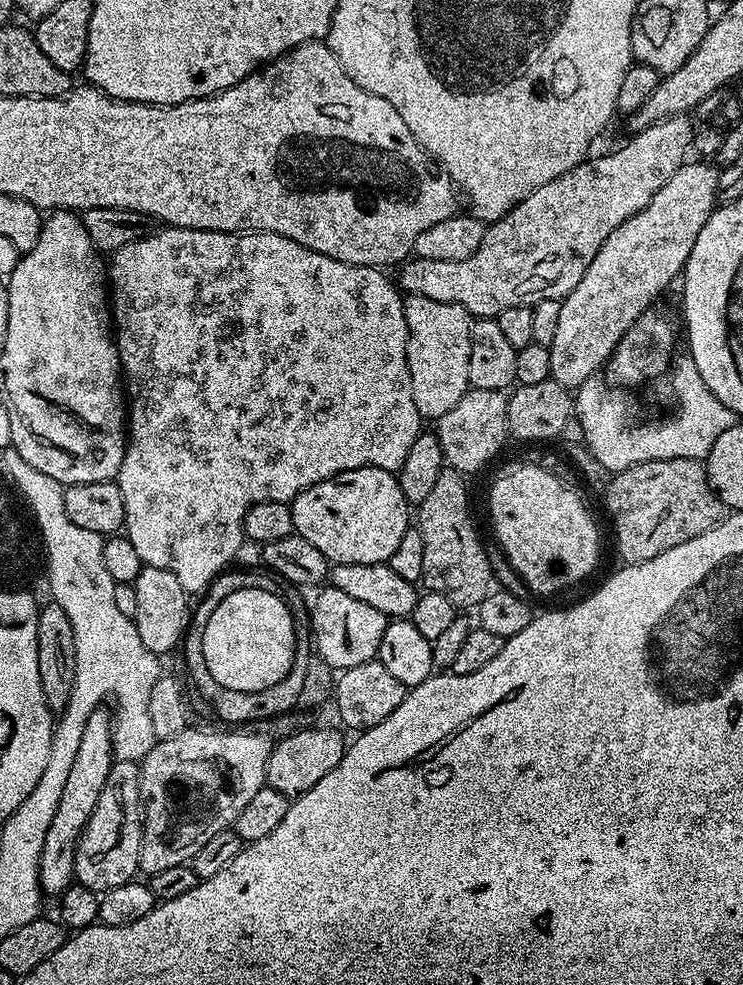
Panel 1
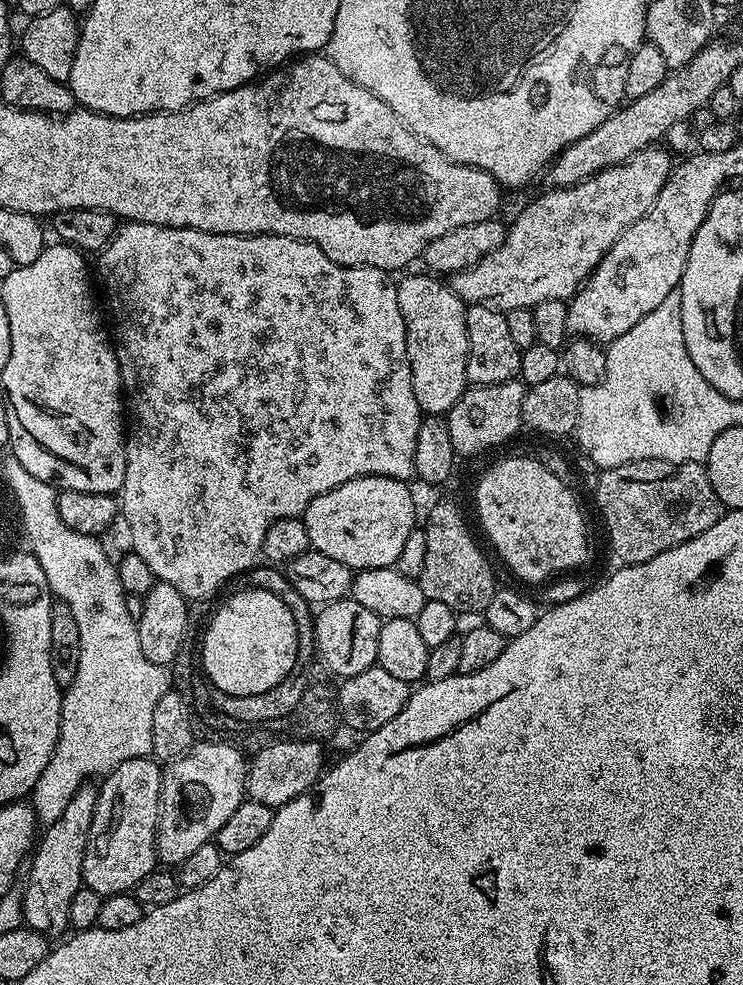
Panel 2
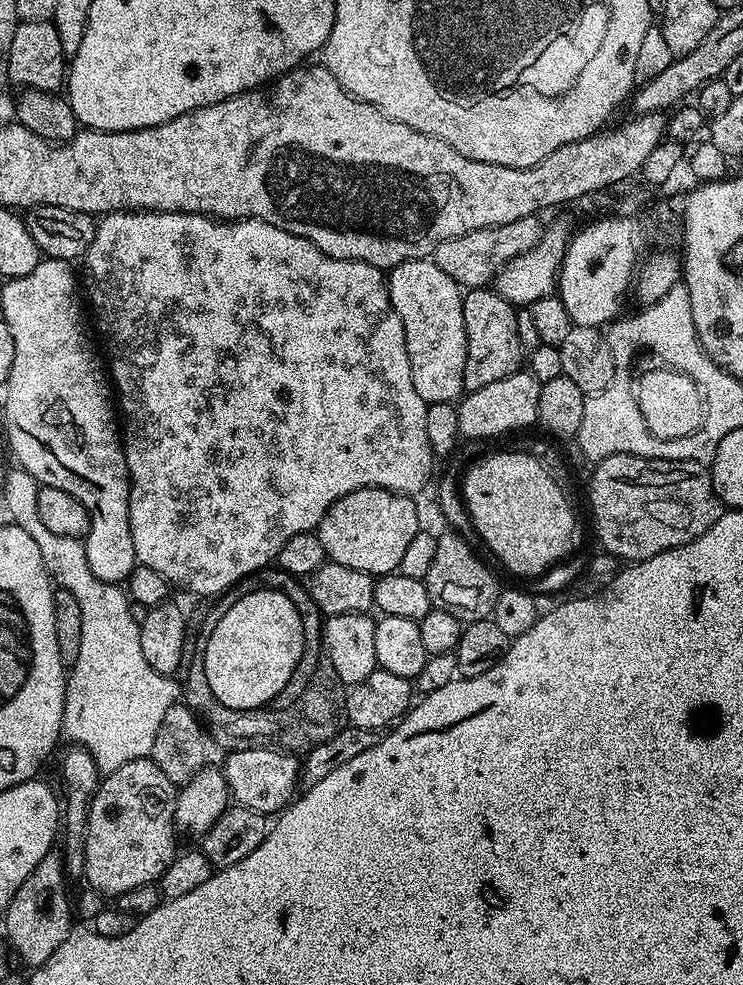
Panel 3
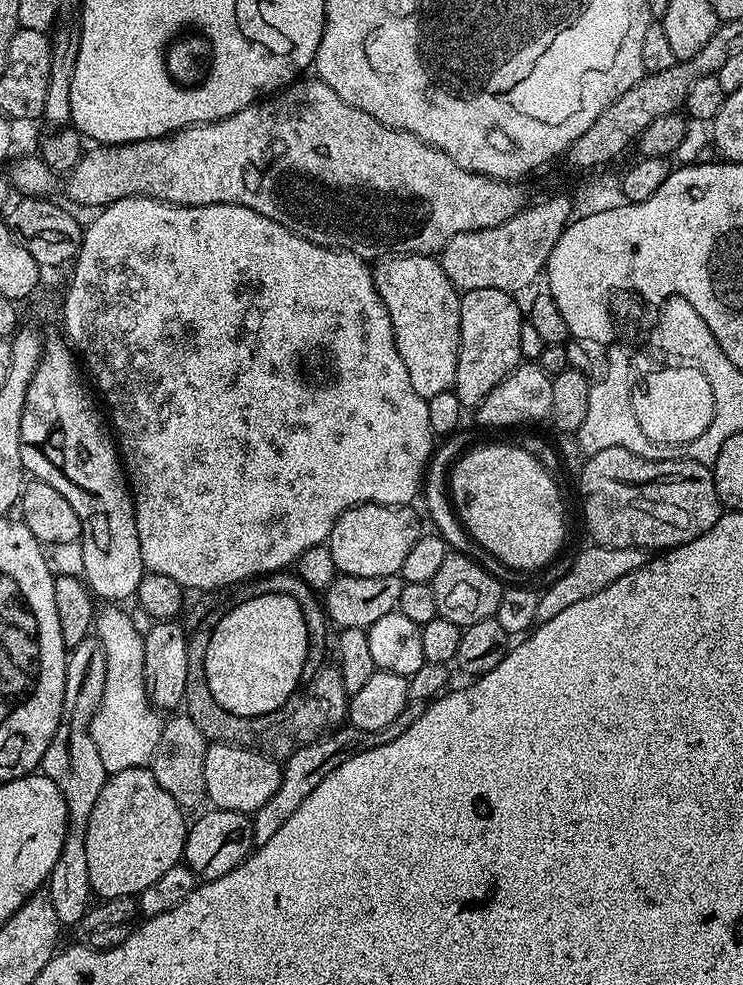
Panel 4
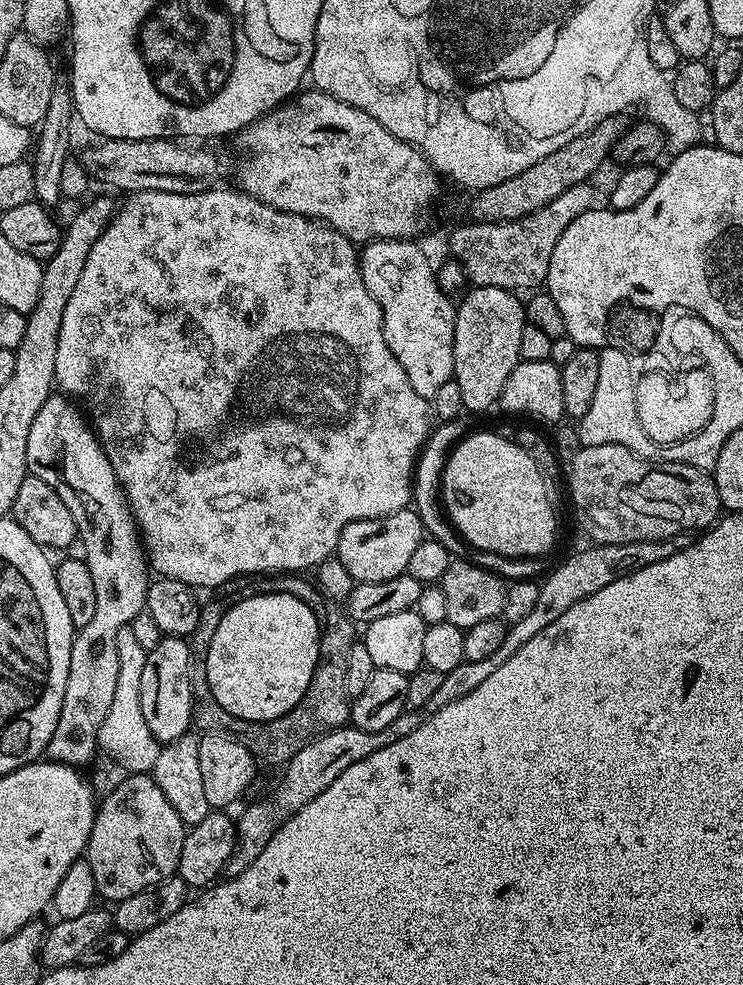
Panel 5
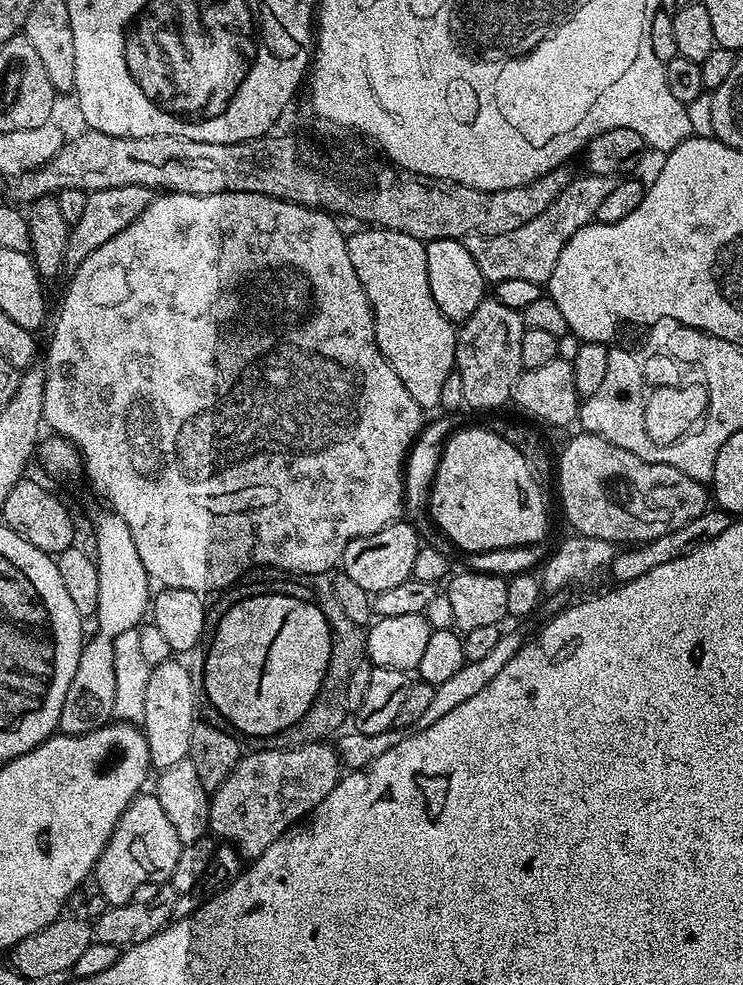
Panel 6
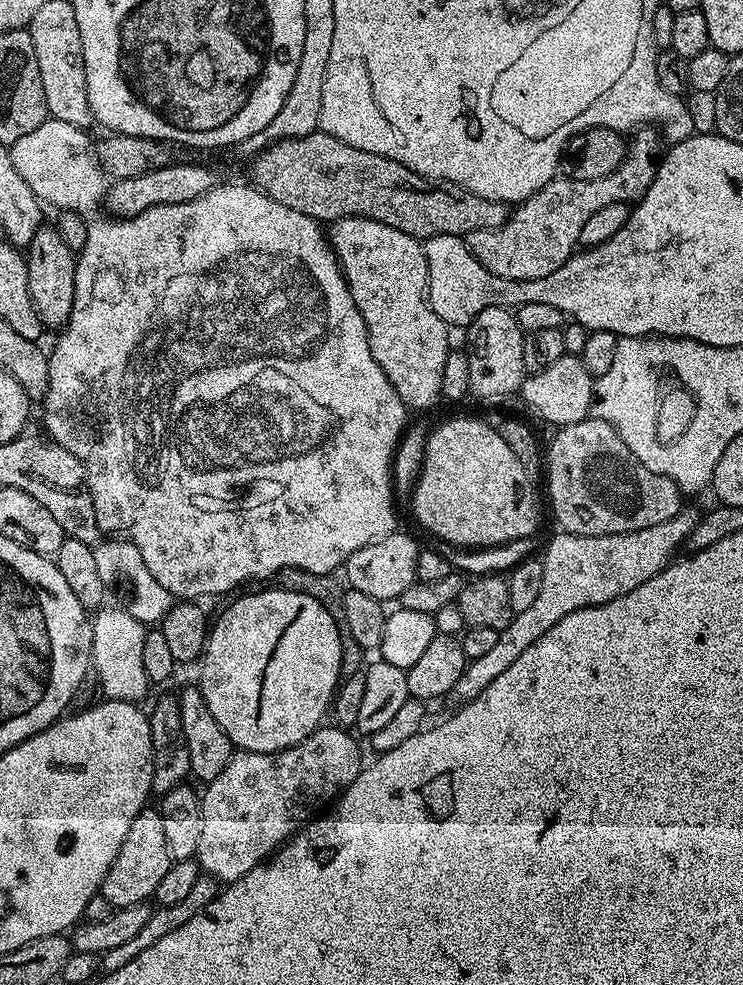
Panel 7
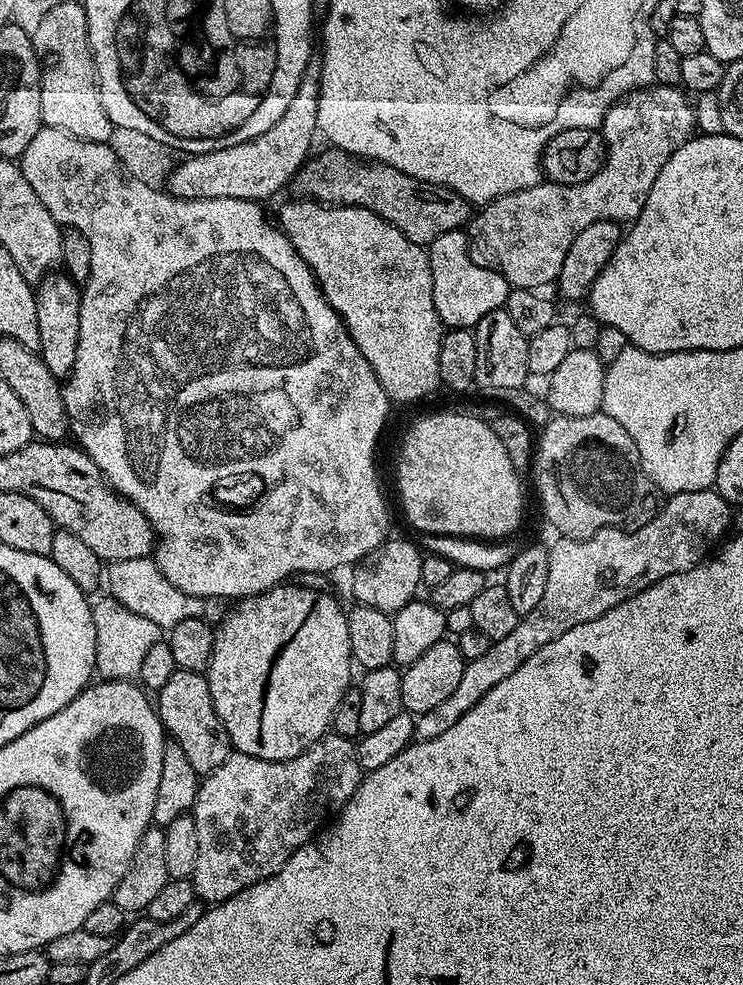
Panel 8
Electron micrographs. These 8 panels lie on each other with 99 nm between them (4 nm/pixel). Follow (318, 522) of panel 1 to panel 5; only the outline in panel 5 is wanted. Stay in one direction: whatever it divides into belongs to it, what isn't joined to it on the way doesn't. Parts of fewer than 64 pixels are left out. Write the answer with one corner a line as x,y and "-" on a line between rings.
411,507
402,509
389,516
382,518
374,518
373,520
359,520
358,522
350,522
346,526
346,530
342,530
342,534
338,538
338,546
335,555
342,562
342,566
346,566
346,570
350,570
353,581
356,584
365,584
366,582
390,582
390,578
398,578
407,573
410,566
410,558
414,555
414,549
426,538
424,526
419,520
419,516

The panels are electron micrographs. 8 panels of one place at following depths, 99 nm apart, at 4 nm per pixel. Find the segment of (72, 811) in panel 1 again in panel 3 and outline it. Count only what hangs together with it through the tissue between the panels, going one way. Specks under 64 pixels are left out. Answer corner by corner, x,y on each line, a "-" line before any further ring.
53,850
34,866
34,874
22,882
18,894
10,902
10,906
2,914
4,920
3,935
8,941
9,949
21,960
28,964
29,969
40,968
66,942
74,931
74,904
68,901
68,888
64,885
66,873
64,862
59,851

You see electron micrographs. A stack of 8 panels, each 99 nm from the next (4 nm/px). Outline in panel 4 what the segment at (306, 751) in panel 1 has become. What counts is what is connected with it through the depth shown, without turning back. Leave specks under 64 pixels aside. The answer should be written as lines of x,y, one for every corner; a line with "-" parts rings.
209,743
206,750
206,800
213,809
255,814
278,794
281,765
271,756
239,744

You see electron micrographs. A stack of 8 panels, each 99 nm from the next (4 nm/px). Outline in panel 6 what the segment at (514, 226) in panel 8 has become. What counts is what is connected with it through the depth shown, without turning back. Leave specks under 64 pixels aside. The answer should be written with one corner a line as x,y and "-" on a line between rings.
594,176
573,178
566,190
538,214
538,218
530,218
526,226
518,226
518,230
510,230
510,234
497,236
466,236
462,243
470,250
478,270
489,285
495,286
507,280
534,282
537,286
547,285
550,274
554,274
554,266
558,266
558,254
562,254
562,246
582,230
582,226
596,220
598,206
605,200
606,194
614,190
618,183
615,176

